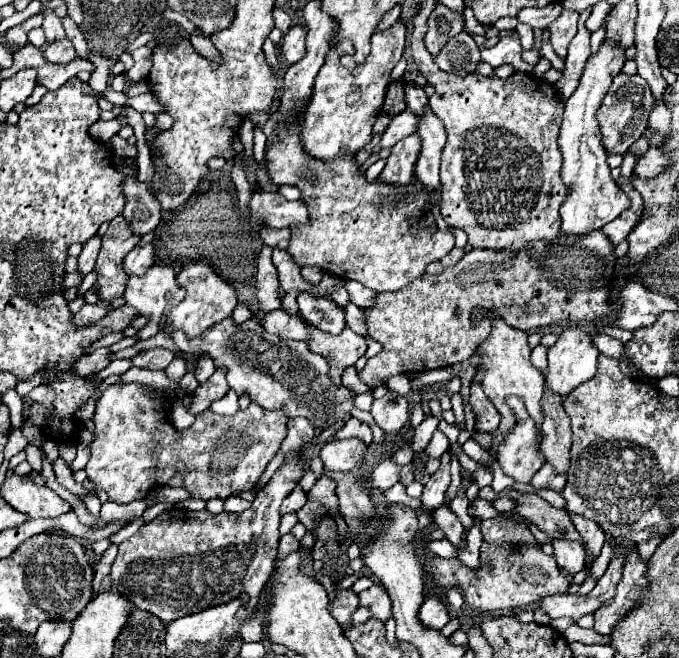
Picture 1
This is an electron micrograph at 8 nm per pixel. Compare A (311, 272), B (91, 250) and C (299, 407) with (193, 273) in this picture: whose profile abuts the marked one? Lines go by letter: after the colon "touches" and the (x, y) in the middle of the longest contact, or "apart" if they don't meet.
A: apart
B: apart
C: touches (203, 331)

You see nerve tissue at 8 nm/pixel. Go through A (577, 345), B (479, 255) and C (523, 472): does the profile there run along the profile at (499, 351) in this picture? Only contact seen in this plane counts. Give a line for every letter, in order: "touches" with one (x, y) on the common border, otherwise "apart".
A: touches (544, 379)
B: touches (504, 321)
C: touches (514, 414)

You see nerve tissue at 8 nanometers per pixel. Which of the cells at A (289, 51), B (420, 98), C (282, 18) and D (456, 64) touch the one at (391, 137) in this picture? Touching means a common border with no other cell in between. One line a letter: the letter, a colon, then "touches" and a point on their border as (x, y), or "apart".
A: apart
B: touches (412, 111)
C: apart
D: apart

